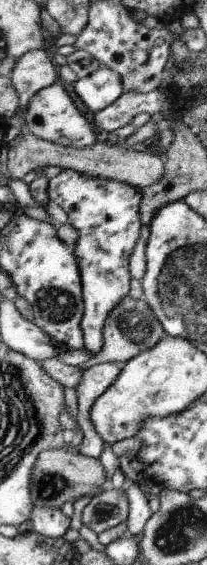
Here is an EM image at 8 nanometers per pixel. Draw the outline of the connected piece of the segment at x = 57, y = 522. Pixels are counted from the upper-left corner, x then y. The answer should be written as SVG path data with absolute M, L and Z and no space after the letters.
M65 501L54 510L49 507L32 506L28 519L32 523L32 530L47 538L62 537L69 528L69 520L73 513L72 501Z

